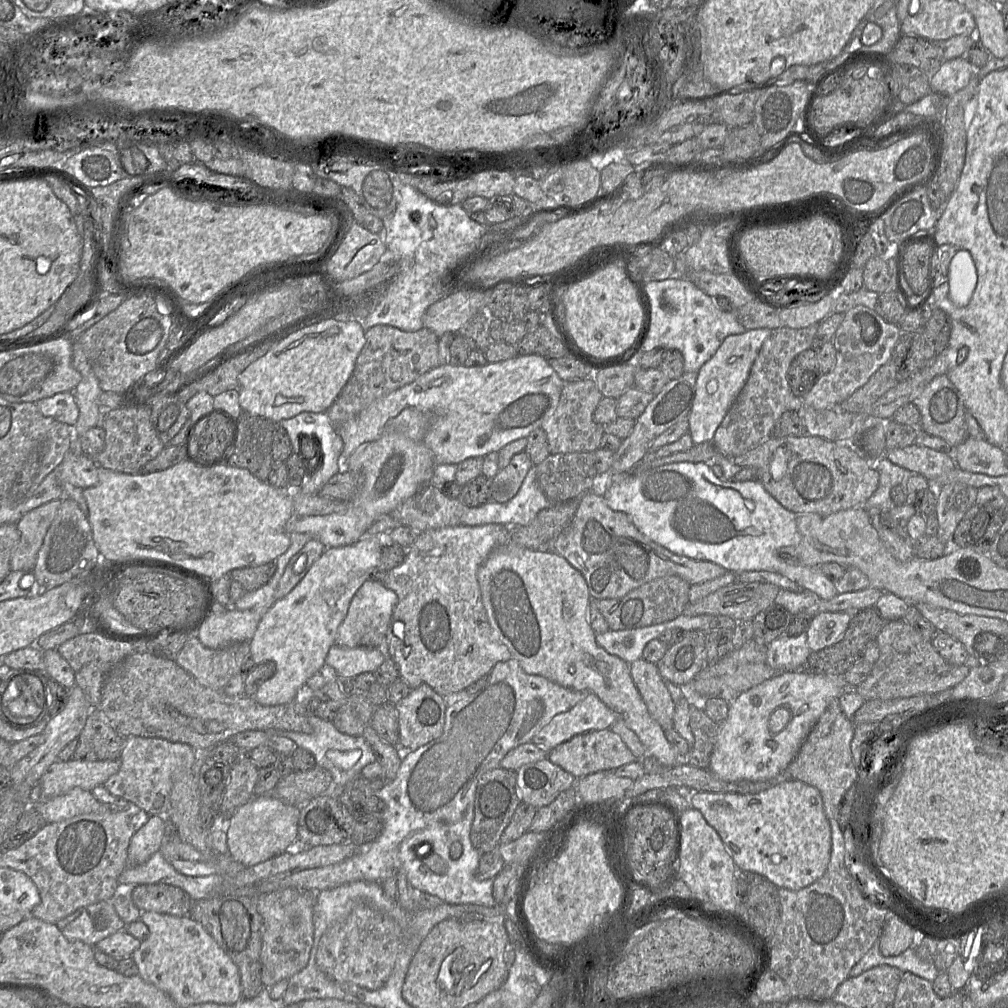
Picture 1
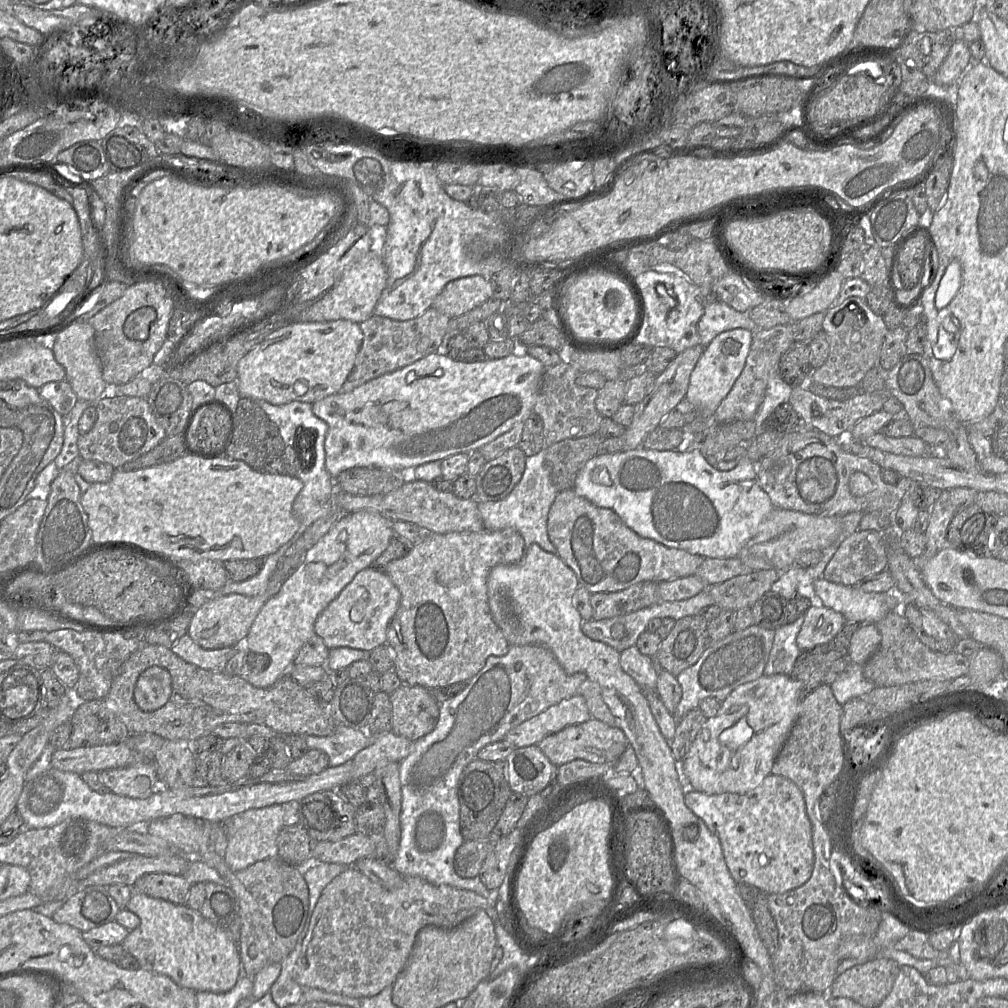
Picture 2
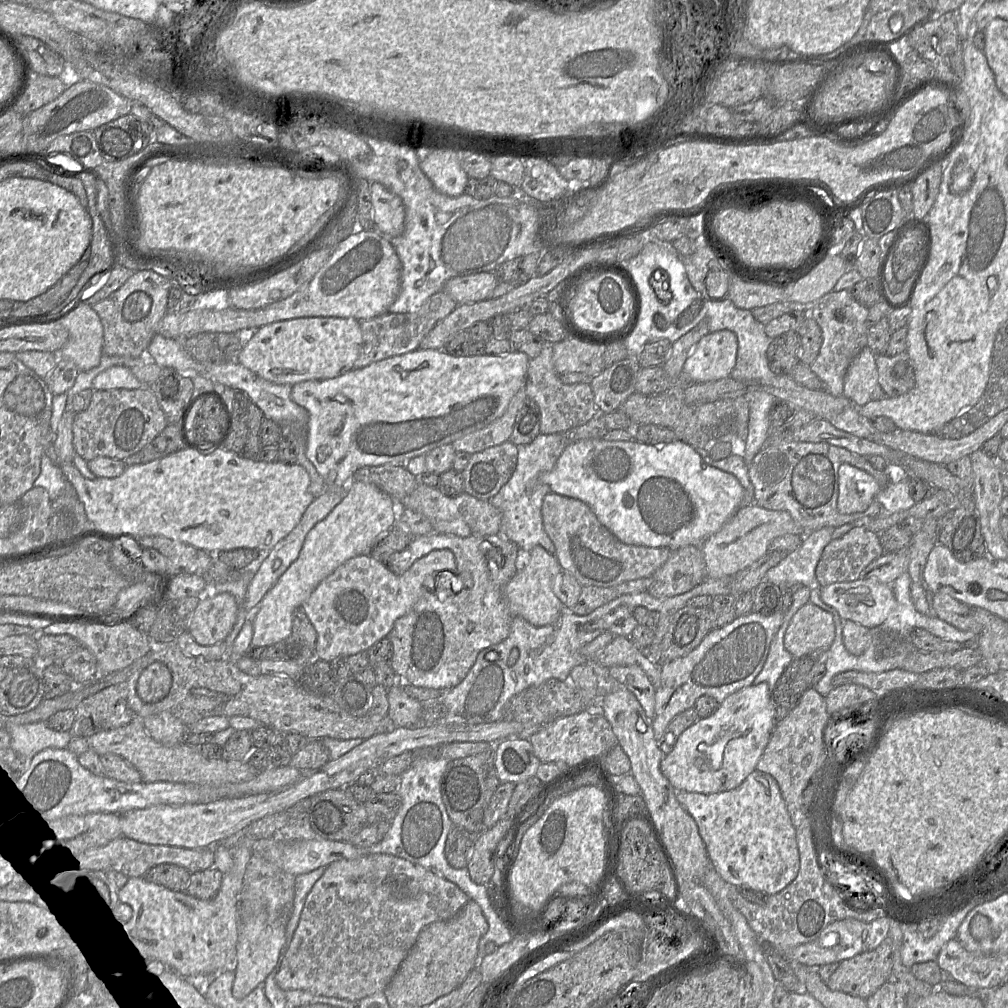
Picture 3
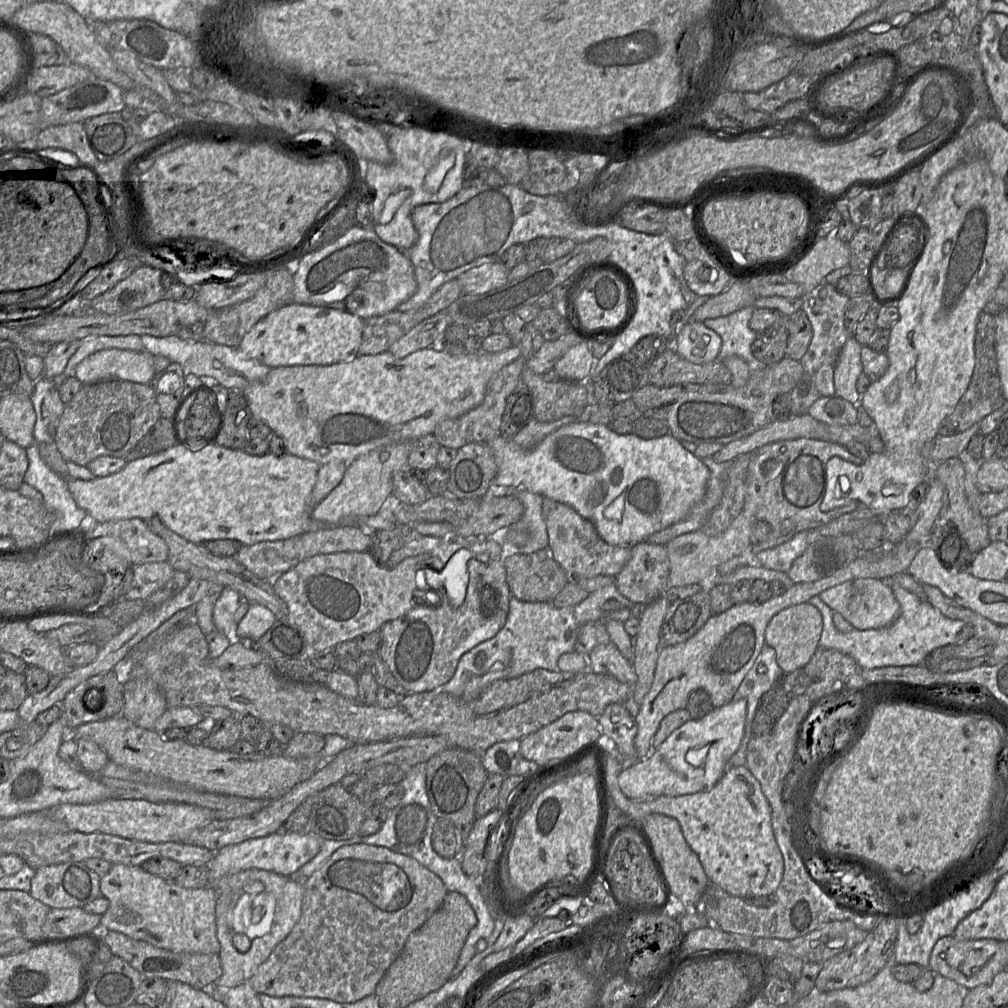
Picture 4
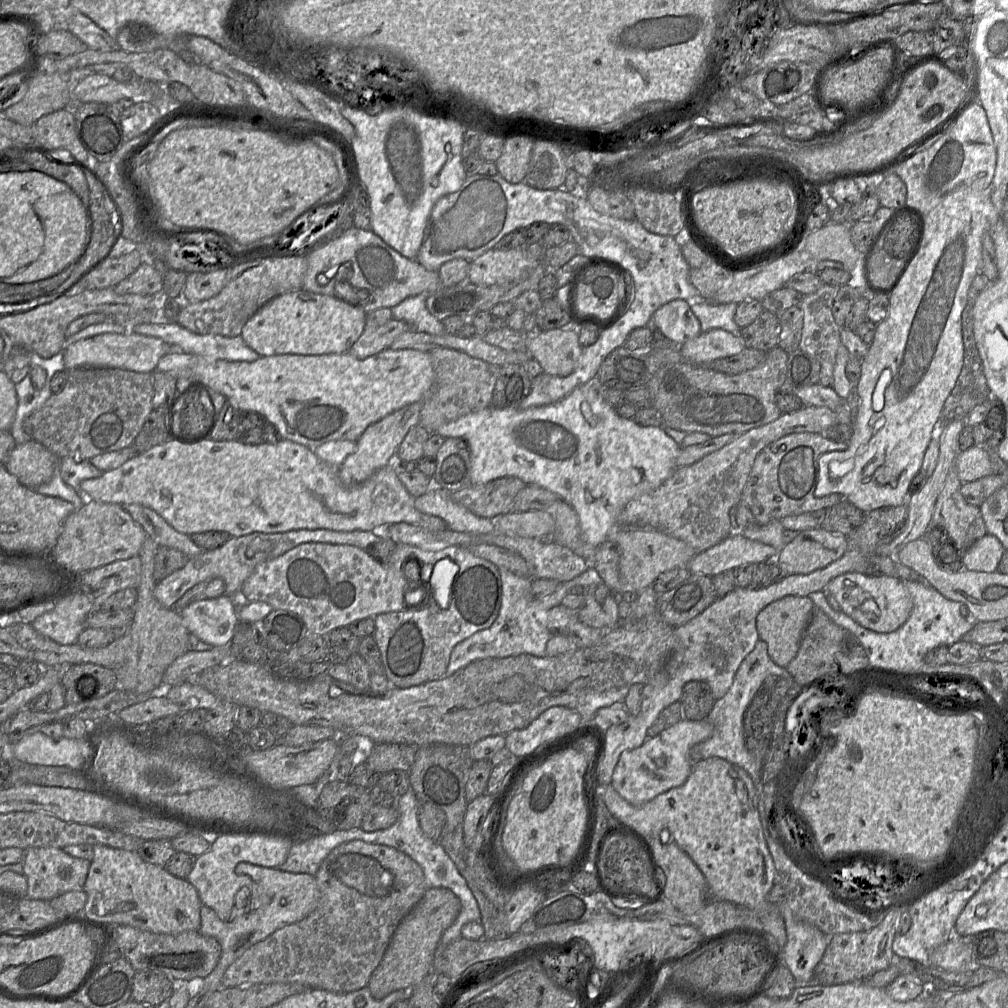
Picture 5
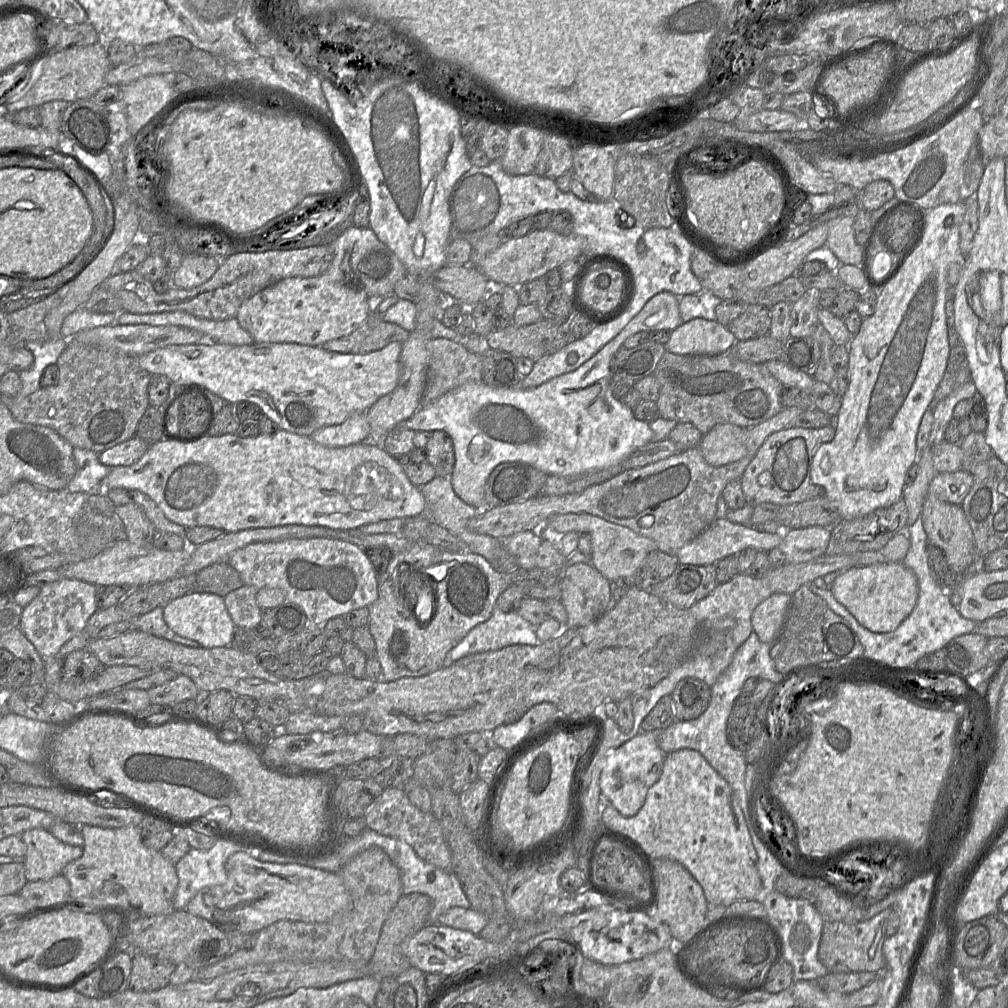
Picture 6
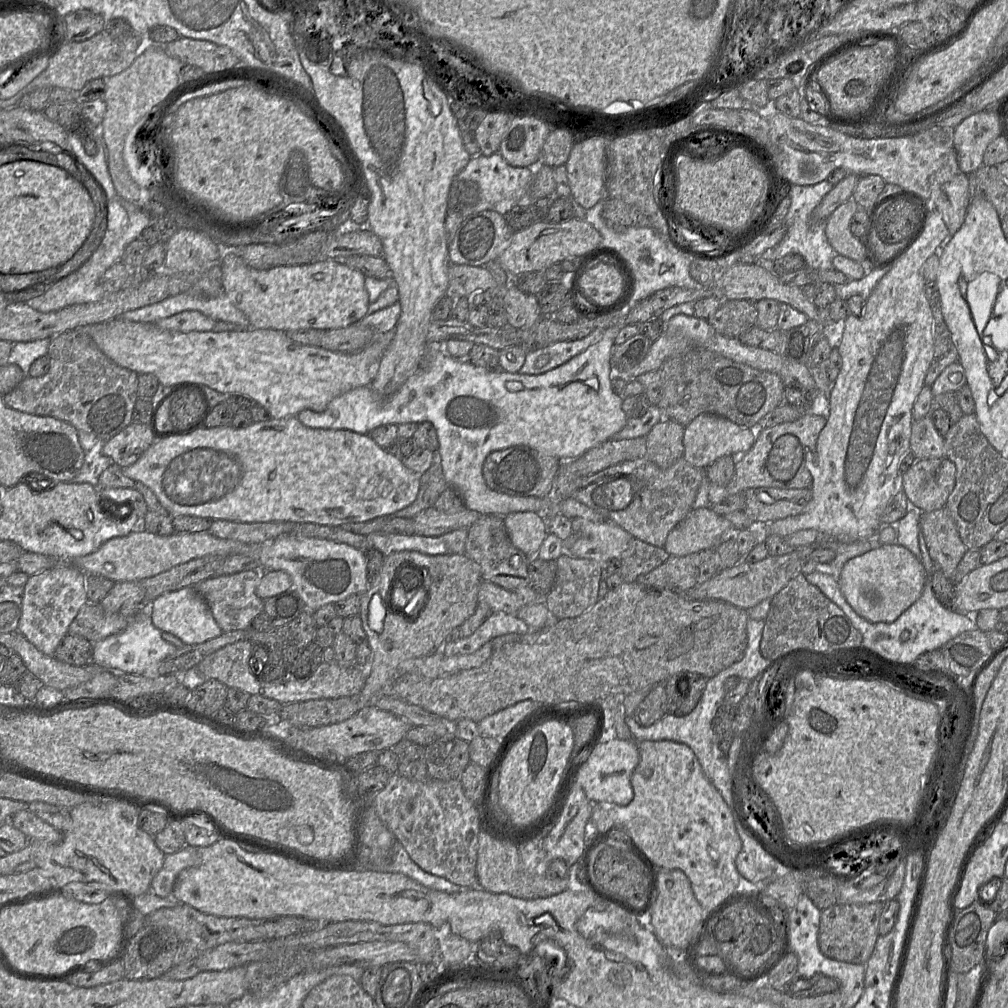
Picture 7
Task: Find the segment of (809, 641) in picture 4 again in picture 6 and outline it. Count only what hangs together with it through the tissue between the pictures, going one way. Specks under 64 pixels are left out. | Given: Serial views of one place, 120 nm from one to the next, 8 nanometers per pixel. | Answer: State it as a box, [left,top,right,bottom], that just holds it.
[751,593,790,645]

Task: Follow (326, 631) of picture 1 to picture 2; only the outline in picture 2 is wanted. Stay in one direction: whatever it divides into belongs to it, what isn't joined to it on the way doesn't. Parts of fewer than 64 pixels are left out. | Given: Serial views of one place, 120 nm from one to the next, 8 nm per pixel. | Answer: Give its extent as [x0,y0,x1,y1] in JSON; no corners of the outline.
[241,511,394,688]

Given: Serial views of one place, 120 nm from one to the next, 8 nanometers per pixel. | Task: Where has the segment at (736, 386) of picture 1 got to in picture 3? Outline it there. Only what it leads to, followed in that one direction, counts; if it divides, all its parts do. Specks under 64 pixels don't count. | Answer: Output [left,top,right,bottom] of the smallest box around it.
[683,330,738,383]

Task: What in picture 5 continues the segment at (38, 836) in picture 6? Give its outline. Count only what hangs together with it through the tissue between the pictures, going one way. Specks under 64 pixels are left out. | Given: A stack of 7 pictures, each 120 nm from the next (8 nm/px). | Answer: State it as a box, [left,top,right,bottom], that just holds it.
[24,847,90,901]

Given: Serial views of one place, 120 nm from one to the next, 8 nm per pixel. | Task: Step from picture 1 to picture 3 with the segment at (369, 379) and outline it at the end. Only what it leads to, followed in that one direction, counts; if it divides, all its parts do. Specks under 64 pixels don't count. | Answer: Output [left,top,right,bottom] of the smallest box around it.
[354,290,457,369]

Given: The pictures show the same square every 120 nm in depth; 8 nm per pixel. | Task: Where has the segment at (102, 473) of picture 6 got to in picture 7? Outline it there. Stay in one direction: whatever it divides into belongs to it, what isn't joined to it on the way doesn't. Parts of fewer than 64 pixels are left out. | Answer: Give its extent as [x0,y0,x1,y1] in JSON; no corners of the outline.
[71,431,115,487]

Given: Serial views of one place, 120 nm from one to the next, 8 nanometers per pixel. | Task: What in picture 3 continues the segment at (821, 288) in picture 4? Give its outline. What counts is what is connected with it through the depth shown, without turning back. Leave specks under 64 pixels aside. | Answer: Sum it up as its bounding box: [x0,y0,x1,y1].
[810,290,871,396]

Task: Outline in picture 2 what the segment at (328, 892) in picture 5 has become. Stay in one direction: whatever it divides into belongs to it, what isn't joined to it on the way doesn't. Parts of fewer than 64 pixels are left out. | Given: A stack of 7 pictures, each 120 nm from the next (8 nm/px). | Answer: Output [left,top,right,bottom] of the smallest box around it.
[293,867,498,997]

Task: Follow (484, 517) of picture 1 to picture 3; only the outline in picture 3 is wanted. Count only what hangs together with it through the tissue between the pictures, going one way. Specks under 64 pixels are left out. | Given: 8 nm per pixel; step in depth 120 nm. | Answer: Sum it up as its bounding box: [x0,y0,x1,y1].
[490,433,566,554]

